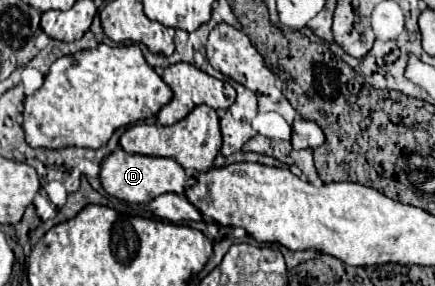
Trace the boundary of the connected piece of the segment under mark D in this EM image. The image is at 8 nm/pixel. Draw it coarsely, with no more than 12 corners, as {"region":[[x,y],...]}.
{"region":[[117,149],[99,179],[109,195],[149,203],[195,183],[175,159]]}

